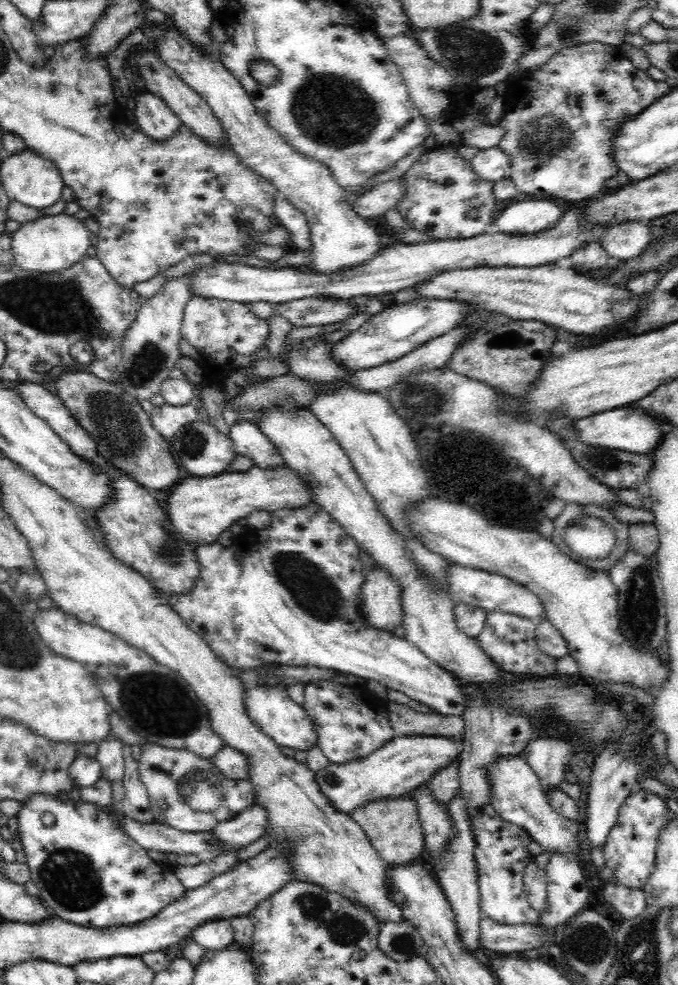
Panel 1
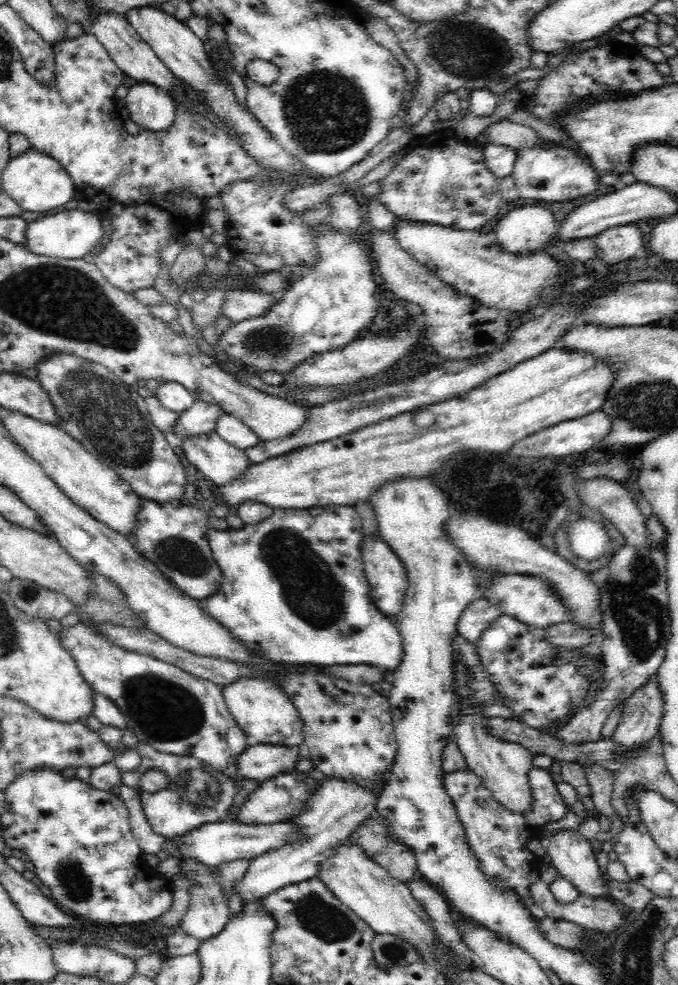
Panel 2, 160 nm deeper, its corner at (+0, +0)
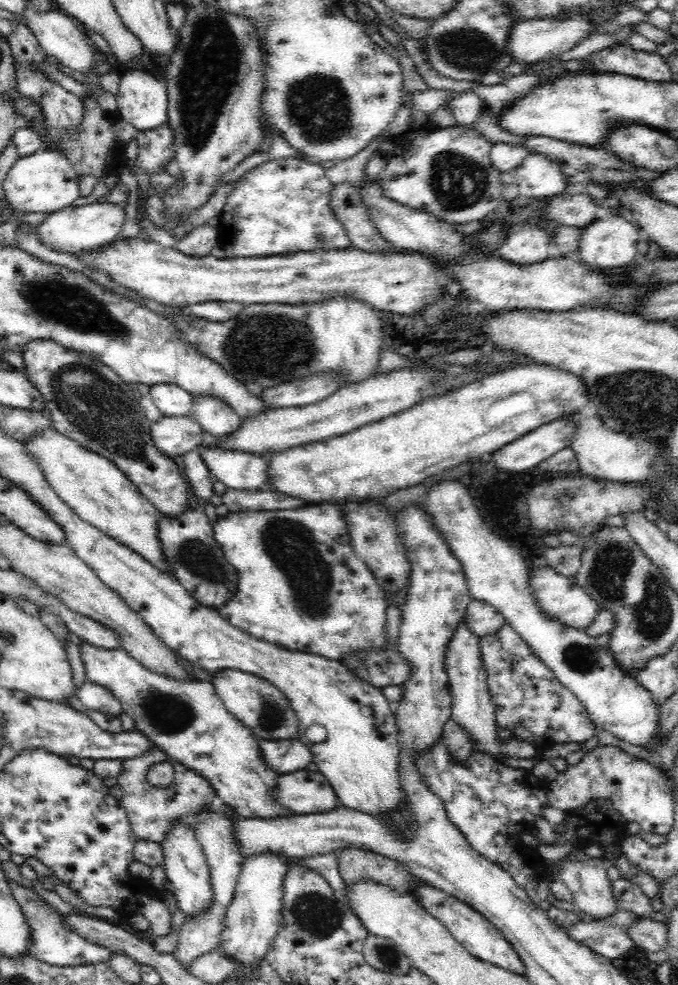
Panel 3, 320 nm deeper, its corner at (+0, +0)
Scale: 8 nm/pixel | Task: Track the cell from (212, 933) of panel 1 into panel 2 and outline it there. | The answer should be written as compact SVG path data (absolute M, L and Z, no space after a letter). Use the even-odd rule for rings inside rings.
M179 858L181 870L178 875L184 879L190 900L188 900L188 908L182 917L179 926L186 934L197 938L200 941L206 938L216 936L224 924L228 922L231 910L227 905L226 897L224 897L218 877L213 874L210 866L206 866L200 862L196 862L193 858Z

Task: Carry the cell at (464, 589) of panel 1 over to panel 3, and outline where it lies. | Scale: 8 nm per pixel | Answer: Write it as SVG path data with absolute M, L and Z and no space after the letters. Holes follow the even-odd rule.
M542 567L538 570L531 570L530 586L532 586L536 601L542 607L542 611L548 617L559 620L562 625L585 631L588 626L594 624L594 619L600 612L598 603L582 589L582 586L578 586L574 577L562 576L562 574L555 572L553 568Z

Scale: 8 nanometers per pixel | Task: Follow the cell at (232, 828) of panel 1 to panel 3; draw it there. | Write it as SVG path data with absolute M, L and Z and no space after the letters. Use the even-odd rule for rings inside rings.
M308 769L280 775L275 801L296 815L323 813L340 806L325 776Z

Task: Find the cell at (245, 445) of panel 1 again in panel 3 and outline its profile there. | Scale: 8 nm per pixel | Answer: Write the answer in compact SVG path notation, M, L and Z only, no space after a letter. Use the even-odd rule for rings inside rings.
M202 394L192 396L192 404L191 416L208 435L228 436L240 426L240 417L225 400Z

